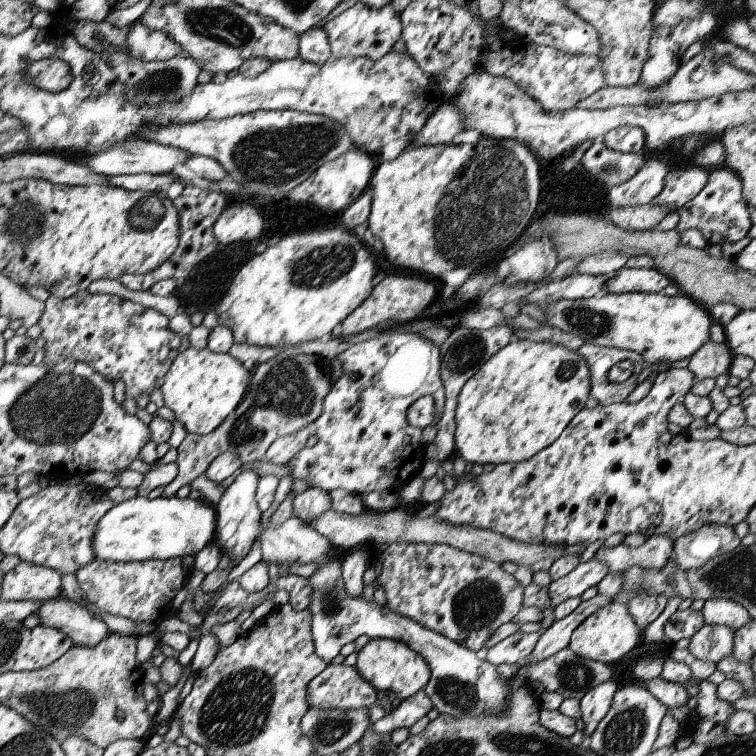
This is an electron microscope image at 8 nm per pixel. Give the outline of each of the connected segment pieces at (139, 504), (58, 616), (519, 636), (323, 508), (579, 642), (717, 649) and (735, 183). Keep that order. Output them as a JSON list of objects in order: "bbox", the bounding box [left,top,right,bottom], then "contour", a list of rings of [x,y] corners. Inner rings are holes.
[{"bbox":[92,497,216,563],"contour":[[[158,497],[135,498],[110,508],[96,524],[92,550],[99,560],[126,563],[143,560],[172,560],[195,556],[207,544],[214,542],[216,534],[216,510],[201,499]]]},{"bbox":[36,597,111,647],"contour":[[[60,597],[42,601],[36,614],[40,625],[60,629],[73,645],[93,647],[111,633],[101,618],[94,618],[86,607],[76,601]]]},{"bbox":[485,630,541,667],"contour":[[[541,630],[532,633],[514,632],[508,638],[491,646],[485,659],[497,667],[499,664],[520,663],[530,656],[541,635]]]},{"bbox":[293,487,332,523],"contour":[[[310,487],[293,500],[293,516],[305,523],[316,520],[332,508],[330,494],[322,488]]]},{"bbox":[568,603,643,664],"contour":[[[610,603],[603,606],[601,610],[588,616],[586,620],[571,634],[568,648],[580,656],[580,658],[590,659],[604,664],[618,662],[624,658],[630,650],[643,644],[643,632],[636,626],[634,618],[630,616],[628,607],[625,604]]]},{"bbox":[688,625,734,664],"contour":[[[704,625],[690,637],[688,650],[698,660],[718,664],[726,656],[733,654],[734,631],[724,625]]]},{"bbox":[675,165,753,245],"contour":[[[726,165],[708,171],[706,186],[696,198],[692,198],[690,202],[686,202],[682,208],[677,210],[680,220],[675,227],[676,232],[682,233],[689,228],[696,228],[702,232],[708,245],[742,240],[753,225],[750,220],[749,206],[742,196],[742,189],[739,176]]]}]

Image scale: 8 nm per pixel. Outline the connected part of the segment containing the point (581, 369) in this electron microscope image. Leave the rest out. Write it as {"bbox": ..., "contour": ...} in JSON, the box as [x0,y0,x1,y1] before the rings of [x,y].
{"bbox":[455,340,590,463],"contour":[[[511,340],[466,381],[455,412],[456,451],[467,463],[519,463],[548,448],[590,398],[590,371],[578,351],[552,342]]]}

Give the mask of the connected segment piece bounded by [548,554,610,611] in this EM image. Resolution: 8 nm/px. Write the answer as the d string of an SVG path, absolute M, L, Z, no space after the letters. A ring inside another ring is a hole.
M588 554L572 572L552 581L548 586L548 596L552 604L552 611L561 602L569 598L580 597L588 588L597 584L610 574L608 566L600 562L595 556Z

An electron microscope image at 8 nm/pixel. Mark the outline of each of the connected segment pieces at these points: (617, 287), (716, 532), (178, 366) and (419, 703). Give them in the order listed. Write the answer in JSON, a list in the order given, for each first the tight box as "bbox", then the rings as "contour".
[{"bbox":[604,268,671,294],"contour":[[[620,268],[618,272],[607,278],[604,291],[608,294],[660,293],[671,283],[658,269]]]},{"bbox":[672,524,740,570],"contour":[[[706,524],[696,532],[680,536],[674,542],[672,557],[682,570],[702,568],[708,560],[733,551],[740,540],[733,527]]]},{"bbox":[161,347,251,436],"contour":[[[188,347],[176,356],[170,370],[166,372],[161,386],[165,406],[174,412],[175,418],[186,428],[187,433],[206,436],[236,410],[246,394],[251,373],[229,353],[216,354],[208,347],[204,350]]]},{"bbox":[370,690,434,735],"contour":[[[420,690],[412,698],[401,701],[396,710],[388,709],[387,714],[370,727],[374,732],[391,735],[396,728],[412,726],[426,716],[432,708],[434,708],[432,700],[428,698],[424,690]]]}]

